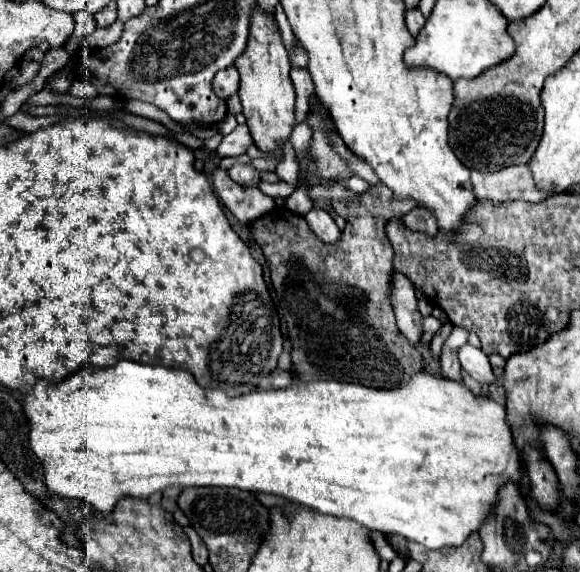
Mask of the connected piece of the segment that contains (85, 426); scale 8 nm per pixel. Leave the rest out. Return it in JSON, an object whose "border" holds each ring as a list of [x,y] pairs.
{"border":[[[121,360],[119,364],[111,368],[97,368],[91,364],[85,364],[79,372],[65,378],[61,384],[49,384],[45,380],[39,380],[33,386],[31,394],[23,396],[23,410],[29,418],[31,432],[29,432],[29,444],[35,456],[45,466],[45,484],[51,492],[76,498],[91,505],[98,512],[111,512],[119,496],[131,494],[135,498],[149,498],[153,492],[163,490],[167,486],[233,486],[239,490],[249,492],[269,492],[275,496],[283,496],[287,500],[295,500],[303,506],[309,506],[323,514],[333,516],[345,516],[361,526],[381,532],[385,536],[399,534],[407,540],[415,540],[423,544],[429,550],[439,550],[445,546],[461,546],[469,534],[477,532],[481,528],[481,520],[489,514],[489,508],[497,504],[497,488],[507,482],[515,482],[519,488],[525,480],[529,480],[529,500],[535,500],[535,504],[545,512],[555,512],[559,504],[559,480],[555,474],[553,464],[545,456],[537,456],[533,448],[525,448],[525,456],[517,452],[517,446],[513,444],[513,430],[505,422],[507,412],[505,406],[497,404],[495,400],[487,396],[473,394],[465,384],[455,380],[445,380],[445,376],[425,374],[419,372],[413,376],[405,386],[393,388],[393,390],[377,390],[377,388],[365,388],[361,384],[347,384],[347,382],[297,382],[293,388],[283,390],[257,390],[239,398],[227,398],[221,390],[205,390],[201,388],[193,374],[181,368],[165,368],[165,366],[147,366],[137,364],[131,360]]]}

